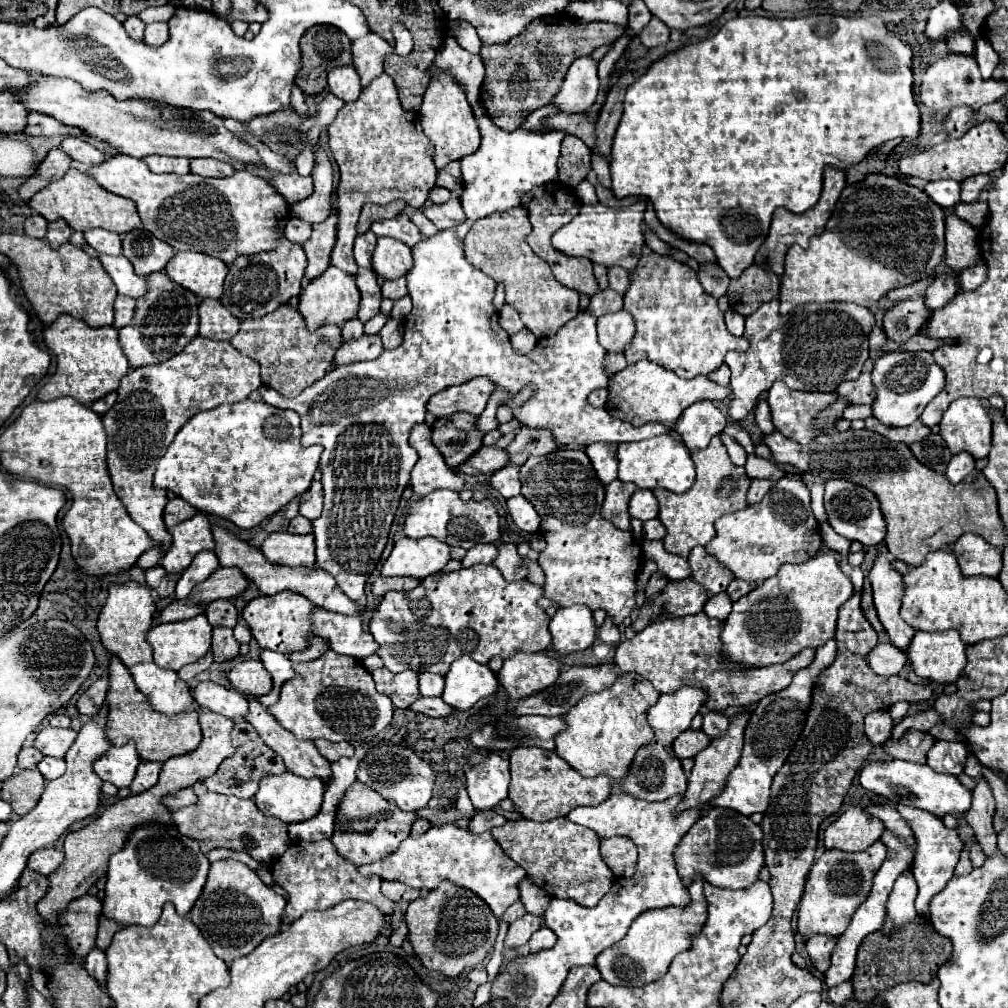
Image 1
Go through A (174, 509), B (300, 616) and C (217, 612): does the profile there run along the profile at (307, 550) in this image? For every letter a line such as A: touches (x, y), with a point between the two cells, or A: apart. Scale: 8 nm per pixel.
A: apart
B: apart
C: apart

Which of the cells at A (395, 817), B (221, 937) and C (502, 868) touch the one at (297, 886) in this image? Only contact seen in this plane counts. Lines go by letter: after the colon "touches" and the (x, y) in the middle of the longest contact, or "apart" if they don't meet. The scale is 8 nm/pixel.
A: touches (340, 854)
B: touches (284, 910)
C: touches (369, 874)

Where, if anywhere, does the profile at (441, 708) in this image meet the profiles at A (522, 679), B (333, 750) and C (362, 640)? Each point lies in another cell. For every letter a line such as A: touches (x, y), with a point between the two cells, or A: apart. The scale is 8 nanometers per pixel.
A: apart
B: apart
C: apart

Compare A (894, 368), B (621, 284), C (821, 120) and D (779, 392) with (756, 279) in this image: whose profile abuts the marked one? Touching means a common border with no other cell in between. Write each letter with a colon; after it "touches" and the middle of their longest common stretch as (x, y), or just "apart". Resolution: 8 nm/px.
A: apart
B: apart
C: touches (742, 272)
D: apart

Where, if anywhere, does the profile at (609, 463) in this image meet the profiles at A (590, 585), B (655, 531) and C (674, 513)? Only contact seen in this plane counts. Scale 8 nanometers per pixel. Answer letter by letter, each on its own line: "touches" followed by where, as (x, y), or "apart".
A: touches (593, 468)
B: apart
C: apart

